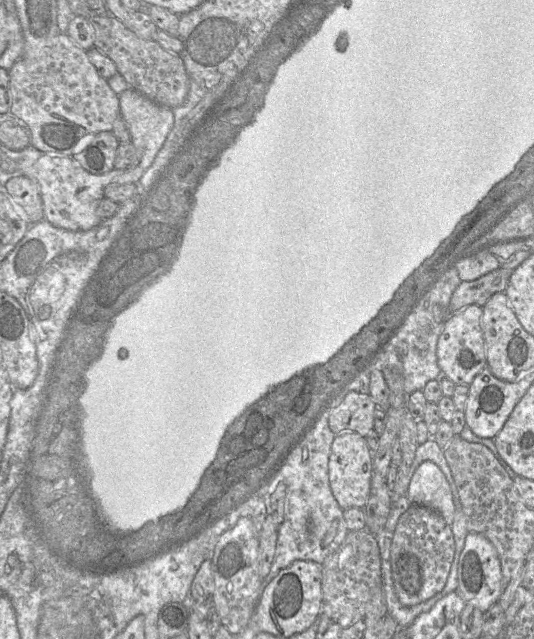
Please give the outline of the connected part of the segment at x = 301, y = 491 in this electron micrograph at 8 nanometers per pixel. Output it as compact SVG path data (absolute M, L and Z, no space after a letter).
M382 353L368 373L350 383L325 411L316 425L301 439L289 453L288 459L278 472L287 486L283 522L278 529L278 539L273 562L261 587L266 587L276 574L290 566L296 560L314 561L320 565L345 540L349 530L344 519L344 510L334 498L329 483L329 457L335 434L329 427L332 411L351 392L369 394L370 376L375 370L381 370Z

